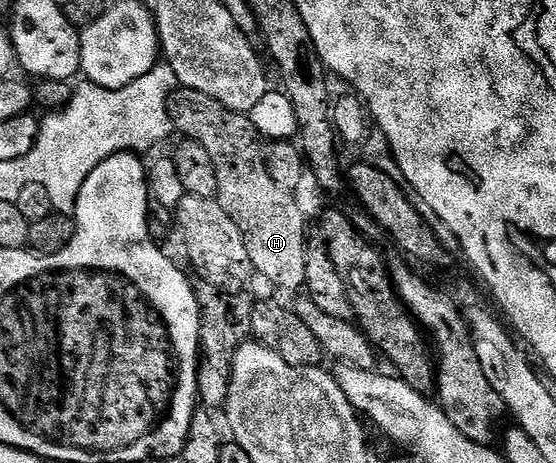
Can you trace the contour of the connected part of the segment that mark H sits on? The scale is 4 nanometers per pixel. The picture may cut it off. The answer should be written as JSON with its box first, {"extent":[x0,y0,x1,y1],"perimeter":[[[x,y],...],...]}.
{"extent":[166,86,308,291],"perimeter":[[[179,86],[170,94],[166,111],[177,134],[179,131],[189,142],[199,143],[204,145],[204,149],[208,149],[208,157],[212,157],[216,169],[218,204],[224,209],[224,213],[228,213],[228,217],[232,217],[232,221],[236,221],[244,245],[248,245],[248,257],[252,261],[254,271],[286,291],[294,291],[297,287],[298,290],[305,288],[304,261],[308,242],[306,219],[302,216],[301,205],[290,196],[293,194],[287,188],[276,185],[272,177],[268,177],[264,147],[260,142],[258,130],[250,123],[249,114],[230,111],[224,105],[220,105],[220,101],[212,101],[212,97],[204,97],[204,93],[196,93],[196,89],[183,86]]]}

